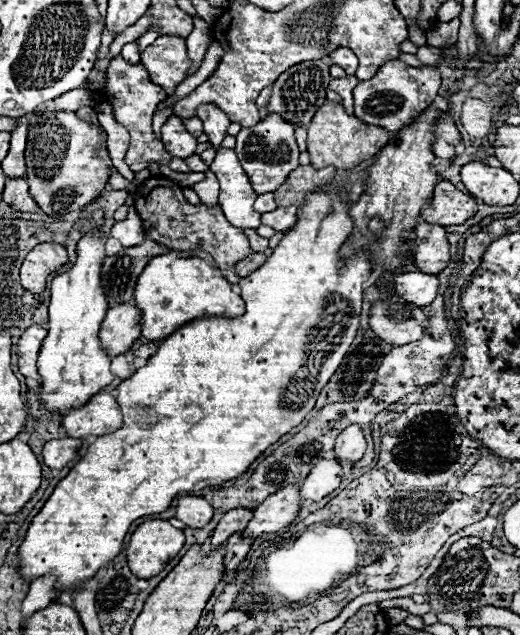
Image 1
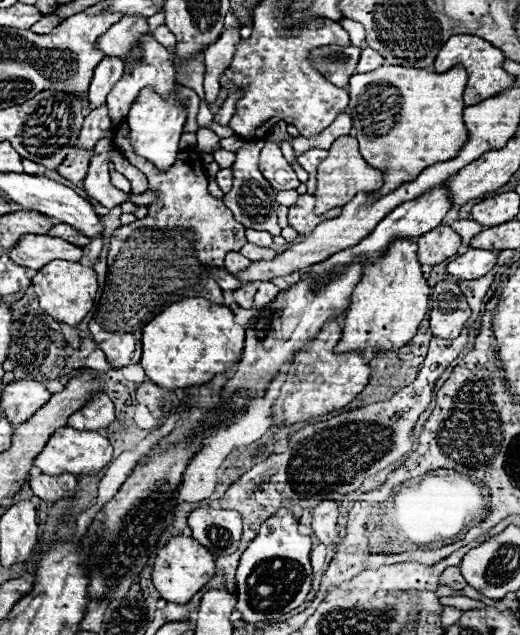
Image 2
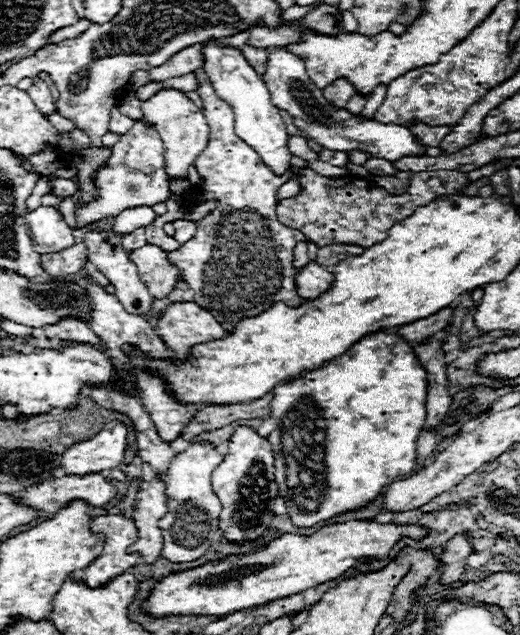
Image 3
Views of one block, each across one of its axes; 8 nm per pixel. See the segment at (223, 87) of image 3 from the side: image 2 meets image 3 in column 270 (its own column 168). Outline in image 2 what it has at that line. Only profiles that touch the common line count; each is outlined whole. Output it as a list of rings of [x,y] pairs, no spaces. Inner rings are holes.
[[[144,88],[144,92],[140,92],[136,102],[132,104],[126,120],[130,126],[132,150],[138,156],[152,162],[158,170],[166,172],[176,162],[178,140],[180,140],[180,134],[182,134],[184,122],[186,122],[186,106],[178,104],[176,94],[172,94],[170,100],[164,100],[156,92],[152,92],[152,88]]]

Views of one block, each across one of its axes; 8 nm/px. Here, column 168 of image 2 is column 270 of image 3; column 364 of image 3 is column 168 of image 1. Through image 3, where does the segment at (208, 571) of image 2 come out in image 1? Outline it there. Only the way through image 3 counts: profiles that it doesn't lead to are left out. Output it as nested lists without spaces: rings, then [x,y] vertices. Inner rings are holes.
[[[146,520],[132,532],[126,548],[130,570],[138,578],[160,574],[164,564],[182,550],[184,540],[184,532],[170,526],[168,520]]]

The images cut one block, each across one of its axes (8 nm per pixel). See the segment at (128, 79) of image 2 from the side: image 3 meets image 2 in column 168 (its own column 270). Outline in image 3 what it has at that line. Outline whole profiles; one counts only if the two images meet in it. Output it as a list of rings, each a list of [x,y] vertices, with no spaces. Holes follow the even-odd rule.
[[[276,48],[270,52],[264,80],[266,86],[270,88],[270,96],[274,96],[274,104],[286,110],[296,122],[304,120],[306,124],[294,124],[294,126],[306,132],[310,140],[316,140],[326,150],[340,150],[340,152],[362,150],[370,156],[378,156],[390,162],[402,156],[424,156],[426,146],[420,144],[418,138],[408,128],[398,124],[378,124],[376,120],[352,116],[350,112],[346,112],[346,108],[332,106],[324,98],[322,90],[308,78],[304,62],[298,56],[286,52],[284,48]]]

